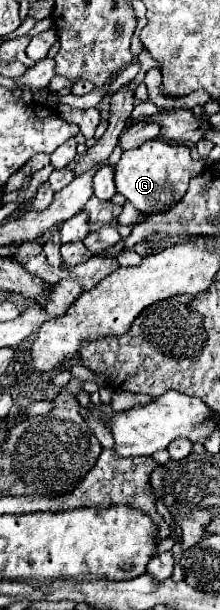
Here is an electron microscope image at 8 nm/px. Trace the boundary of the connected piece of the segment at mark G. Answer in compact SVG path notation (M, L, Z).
M152 139L136 149L122 153L114 169L116 189L142 213L166 211L170 207L164 205L166 201L178 203L184 197L188 189L188 181L196 171L194 165L196 161L190 157L190 149L186 145L172 145L172 143L162 143L160 139Z

